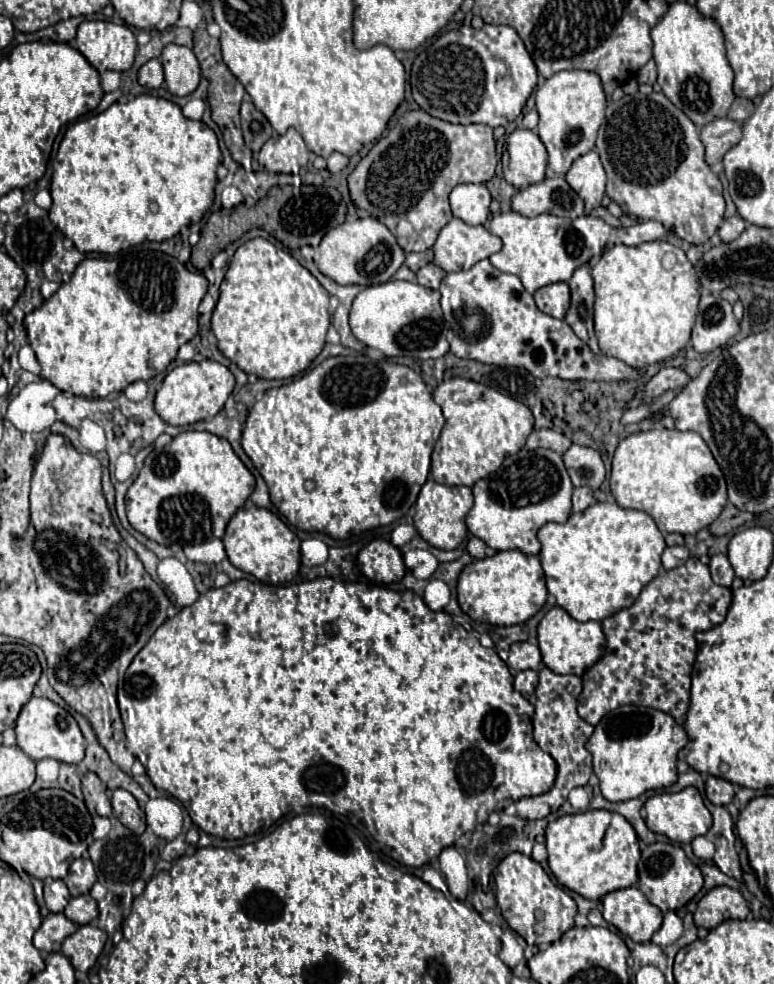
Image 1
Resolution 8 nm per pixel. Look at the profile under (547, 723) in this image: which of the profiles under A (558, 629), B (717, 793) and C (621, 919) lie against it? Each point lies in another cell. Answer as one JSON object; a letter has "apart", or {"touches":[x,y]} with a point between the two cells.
{"A":{"touches":[561,673]},"B":"apart","C":"apart"}

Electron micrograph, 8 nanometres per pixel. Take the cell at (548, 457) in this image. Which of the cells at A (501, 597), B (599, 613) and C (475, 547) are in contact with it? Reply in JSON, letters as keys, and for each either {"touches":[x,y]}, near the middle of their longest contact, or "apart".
{"A":{"touches":[518,550]},"B":{"touches":[543,525]},"C":{"touches":[484,542]}}

